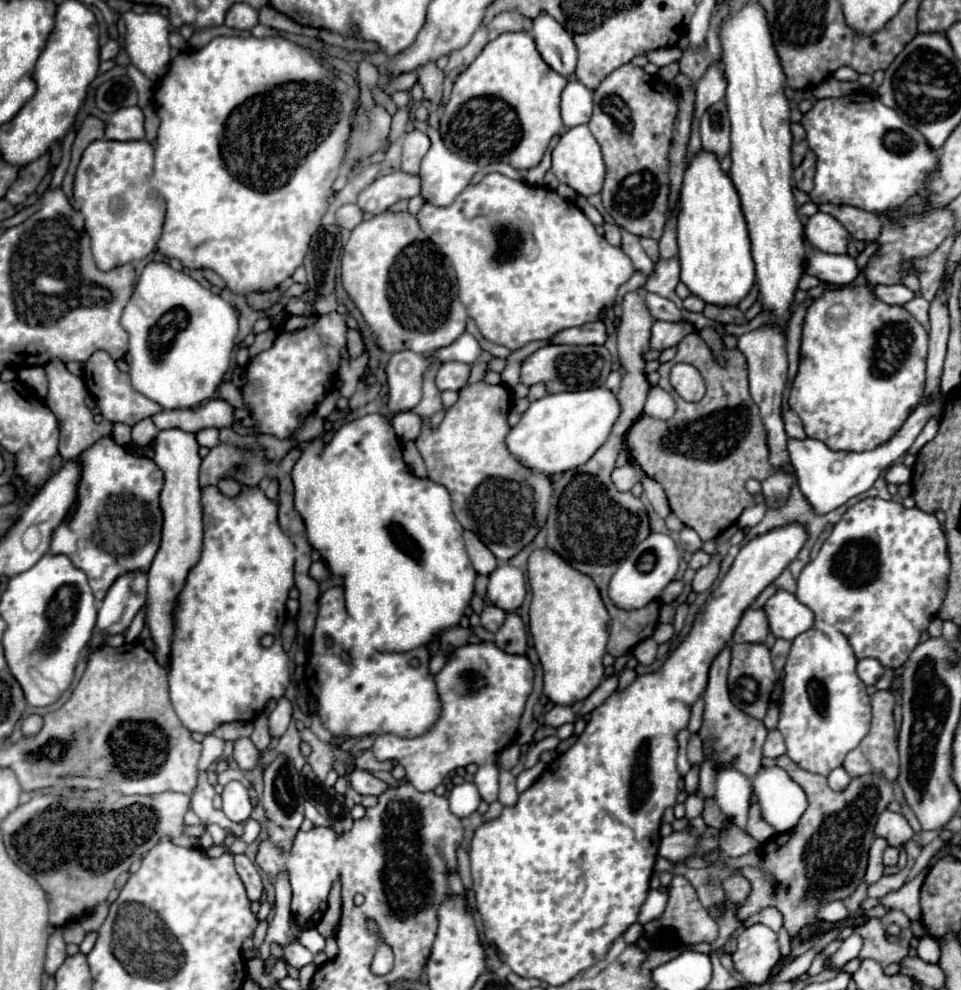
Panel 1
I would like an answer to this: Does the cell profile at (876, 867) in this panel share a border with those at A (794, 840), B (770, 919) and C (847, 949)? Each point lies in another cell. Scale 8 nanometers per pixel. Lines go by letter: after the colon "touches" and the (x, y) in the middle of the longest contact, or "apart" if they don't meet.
A: touches (867, 859)
B: apart
C: apart

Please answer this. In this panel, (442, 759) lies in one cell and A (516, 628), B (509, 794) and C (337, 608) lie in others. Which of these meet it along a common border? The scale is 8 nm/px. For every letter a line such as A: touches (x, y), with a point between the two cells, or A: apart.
A: touches (507, 652)
B: touches (498, 783)
C: touches (429, 727)

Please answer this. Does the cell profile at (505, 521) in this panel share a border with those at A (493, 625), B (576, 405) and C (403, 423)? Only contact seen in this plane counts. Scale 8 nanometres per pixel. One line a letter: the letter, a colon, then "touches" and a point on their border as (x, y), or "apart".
A: apart
B: touches (520, 462)
C: touches (420, 428)

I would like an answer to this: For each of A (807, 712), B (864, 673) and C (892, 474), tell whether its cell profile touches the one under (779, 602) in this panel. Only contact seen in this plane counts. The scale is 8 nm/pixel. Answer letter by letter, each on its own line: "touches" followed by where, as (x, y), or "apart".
A: touches (801, 633)
B: apart
C: apart

